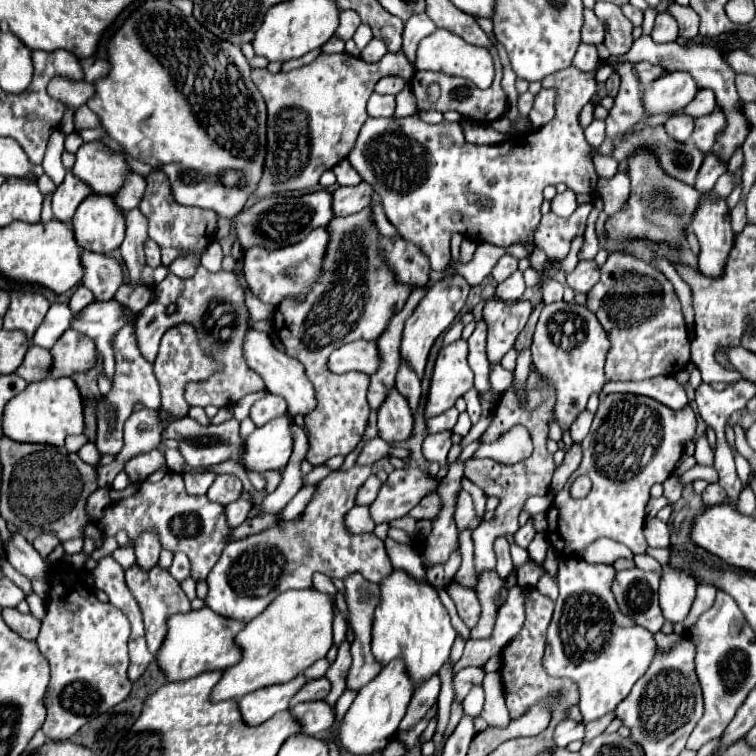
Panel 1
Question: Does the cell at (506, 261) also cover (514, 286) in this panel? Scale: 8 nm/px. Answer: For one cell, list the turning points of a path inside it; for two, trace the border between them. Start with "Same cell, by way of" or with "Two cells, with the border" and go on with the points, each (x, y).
Two cells, with the border (499, 283), (506, 280), (506, 278), (509, 278), (514, 272), (516, 272), (516, 270), (519, 270)

